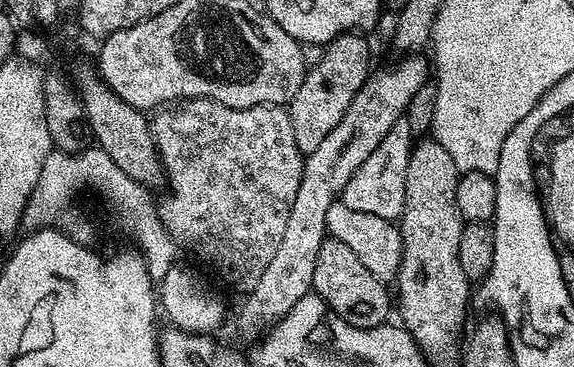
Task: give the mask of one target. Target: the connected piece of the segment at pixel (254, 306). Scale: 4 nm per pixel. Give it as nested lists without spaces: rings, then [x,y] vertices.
[[[407,54],[396,64],[388,68],[372,71],[367,81],[357,90],[353,102],[349,102],[349,110],[345,110],[345,118],[337,122],[333,134],[321,141],[317,150],[306,153],[301,174],[301,186],[297,186],[297,198],[293,198],[293,206],[289,210],[289,222],[285,222],[285,234],[281,234],[281,242],[277,252],[265,266],[265,274],[261,274],[257,286],[246,293],[243,309],[239,312],[239,332],[243,336],[251,336],[254,332],[262,333],[270,330],[285,314],[312,291],[313,266],[317,262],[317,250],[323,245],[327,236],[325,214],[329,206],[335,204],[343,195],[343,187],[349,178],[381,146],[381,138],[393,130],[393,122],[404,119],[410,99],[422,84],[429,79],[429,64],[422,60],[422,55]]]

